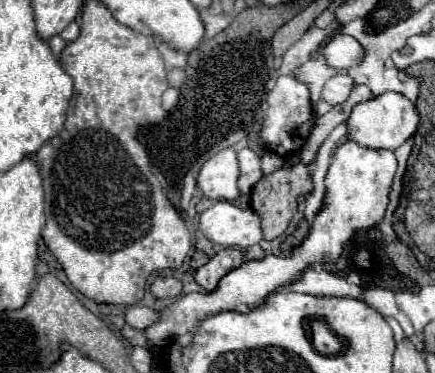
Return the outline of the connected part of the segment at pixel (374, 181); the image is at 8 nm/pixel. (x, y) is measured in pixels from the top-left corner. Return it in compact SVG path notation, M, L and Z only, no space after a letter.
M352 140L344 142L336 154L332 156L330 170L326 174L326 198L324 198L324 210L316 216L314 226L308 234L308 238L302 242L302 246L294 248L288 258L282 256L266 256L264 260L244 262L240 268L228 272L218 288L210 294L192 292L186 296L180 296L172 306L160 312L158 324L146 328L146 336L154 346L164 346L174 336L182 336L186 332L192 332L206 316L224 312L224 310L240 310L248 312L250 306L262 304L266 296L282 286L290 284L292 280L300 278L300 274L316 262L334 262L340 254L344 244L354 236L356 230L368 230L376 226L384 210L388 206L388 192L390 184L396 172L396 158L390 150L372 150L366 146L360 146Z

